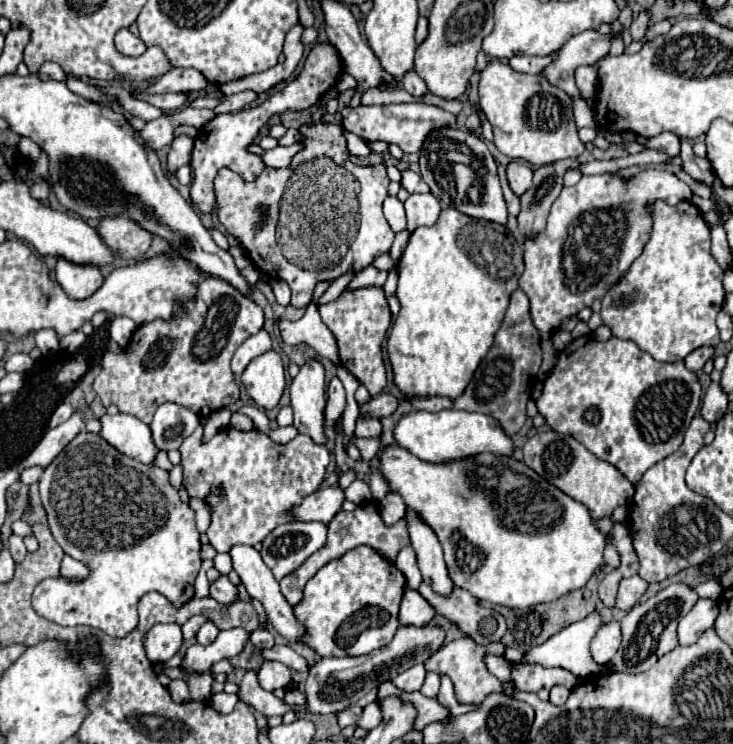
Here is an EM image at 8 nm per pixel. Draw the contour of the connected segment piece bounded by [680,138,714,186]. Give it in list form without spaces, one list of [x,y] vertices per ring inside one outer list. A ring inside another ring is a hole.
[[[682,140],[682,150],[680,150],[680,158],[682,158],[682,168],[698,182],[704,182],[708,186],[712,186],[714,182],[714,172],[712,172],[712,166],[708,164],[706,158],[698,158],[694,156],[692,152],[692,140]]]

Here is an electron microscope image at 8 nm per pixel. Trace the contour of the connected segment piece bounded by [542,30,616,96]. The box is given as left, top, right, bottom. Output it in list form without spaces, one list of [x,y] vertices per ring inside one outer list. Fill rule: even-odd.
[[[588,30],[572,36],[560,50],[556,62],[552,62],[542,74],[550,80],[550,84],[564,90],[566,94],[580,96],[572,76],[574,70],[580,64],[594,64],[596,60],[606,56],[614,36],[616,34],[600,34],[596,30]]]

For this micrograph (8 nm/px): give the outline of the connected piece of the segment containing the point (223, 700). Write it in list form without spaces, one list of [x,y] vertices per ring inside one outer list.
[[[226,692],[212,694],[212,698],[210,698],[210,704],[212,704],[218,712],[222,712],[222,714],[232,712],[234,706],[236,706],[236,702],[238,702],[238,696],[236,696],[236,694],[226,694]]]

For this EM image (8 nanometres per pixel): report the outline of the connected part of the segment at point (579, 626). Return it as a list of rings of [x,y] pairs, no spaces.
[[[590,614],[588,618],[566,626],[544,644],[526,652],[522,662],[558,666],[570,670],[580,678],[592,678],[596,676],[596,662],[592,660],[590,654],[590,642],[600,626],[602,626],[600,616]]]

